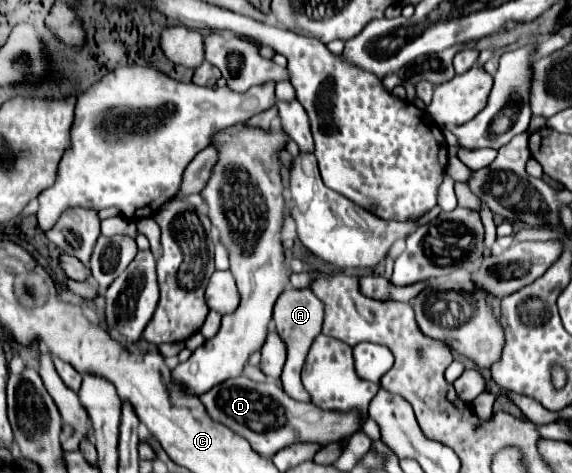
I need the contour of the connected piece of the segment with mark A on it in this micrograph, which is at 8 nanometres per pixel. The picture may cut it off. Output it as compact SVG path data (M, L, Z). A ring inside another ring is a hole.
M285 288L283 294L277 298L275 302L275 312L273 312L273 322L277 332L281 334L281 338L287 344L287 362L281 374L283 380L283 390L293 398L293 400L301 400L301 402L311 402L309 392L303 388L301 384L301 368L305 364L307 352L313 344L313 340L321 334L321 324L323 324L323 302L311 292L311 288L303 288L303 290L295 290L295 288Z

